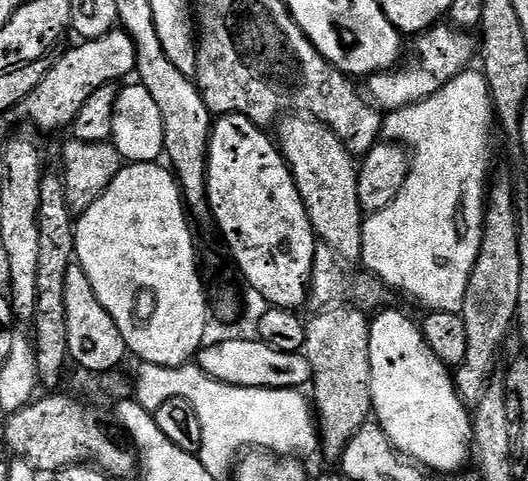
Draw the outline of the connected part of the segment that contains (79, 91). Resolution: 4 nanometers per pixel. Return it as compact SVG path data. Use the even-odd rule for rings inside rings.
M113 30L77 45L77 48L55 57L46 78L38 82L38 90L34 90L34 94L30 94L20 103L19 115L24 115L34 127L41 128L44 132L67 129L74 118L78 118L78 110L82 110L86 98L90 98L94 90L107 84L127 81L127 76L136 72L136 47L126 31Z

